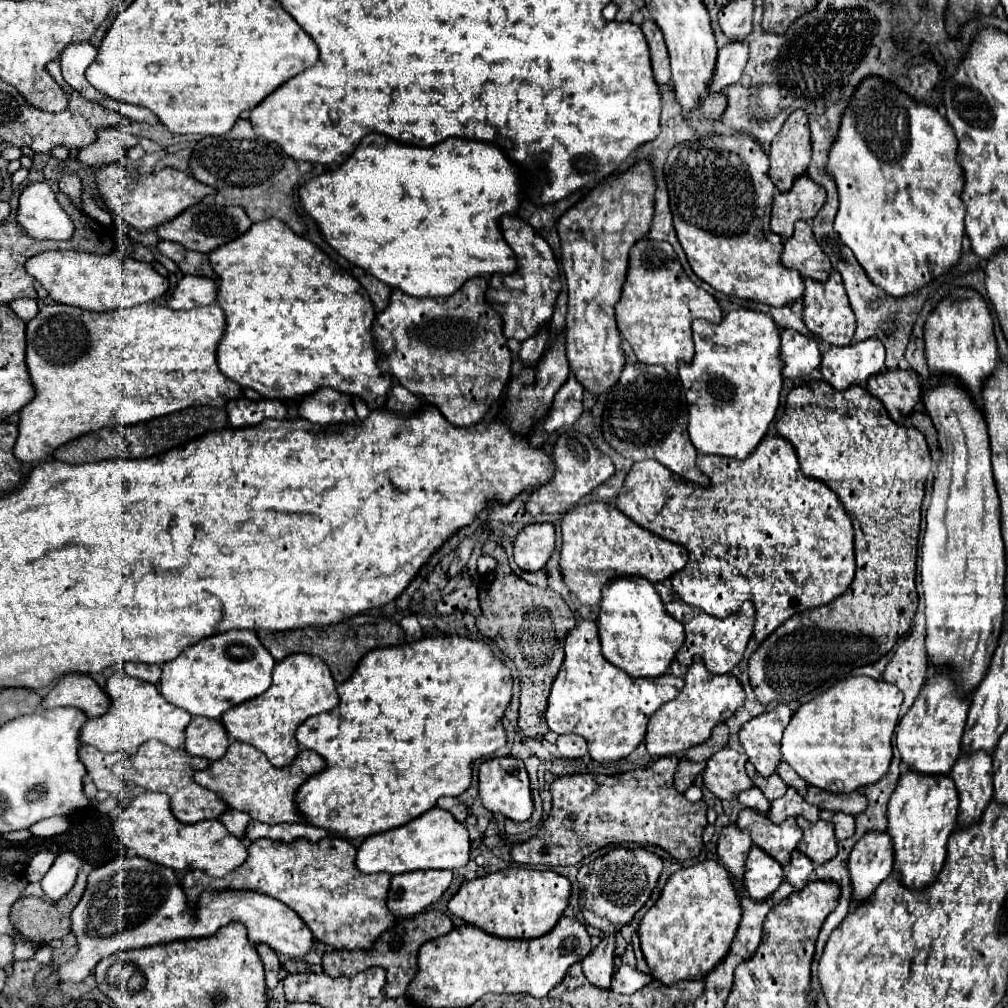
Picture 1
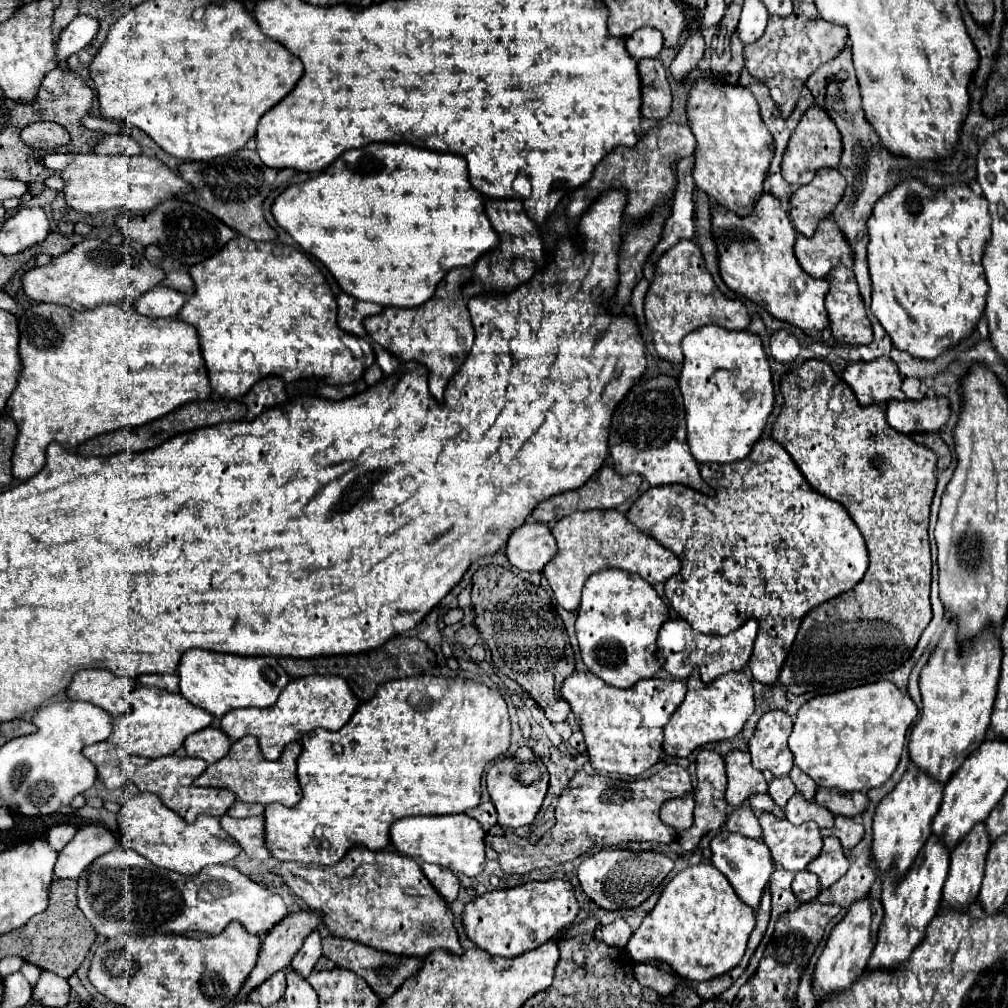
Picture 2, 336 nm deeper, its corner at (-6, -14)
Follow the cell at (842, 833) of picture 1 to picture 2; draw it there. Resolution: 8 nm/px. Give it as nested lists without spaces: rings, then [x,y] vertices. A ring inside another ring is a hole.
[[[836,817],[836,825],[832,829],[822,831],[822,835],[834,835],[840,839],[844,849],[852,849],[856,847],[856,843],[860,843],[860,839],[864,837],[864,827],[860,821],[850,819],[850,817]]]

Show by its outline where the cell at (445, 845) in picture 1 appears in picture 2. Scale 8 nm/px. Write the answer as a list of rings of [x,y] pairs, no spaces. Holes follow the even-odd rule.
[[[420,815],[404,817],[390,829],[390,843],[398,853],[418,859],[420,863],[436,863],[454,873],[476,877],[484,869],[484,831],[474,817],[460,815]]]

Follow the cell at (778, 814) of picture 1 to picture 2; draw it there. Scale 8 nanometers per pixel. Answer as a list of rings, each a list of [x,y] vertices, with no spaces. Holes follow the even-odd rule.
[[[796,793],[788,801],[788,805],[784,807],[784,815],[792,825],[802,825],[806,821],[816,821],[820,827],[830,829],[832,823],[834,823],[834,815],[828,809],[816,805],[814,801],[806,801],[800,793]]]

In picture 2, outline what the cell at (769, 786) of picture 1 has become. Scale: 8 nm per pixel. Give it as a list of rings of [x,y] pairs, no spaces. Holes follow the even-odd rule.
[[[766,773],[766,781],[768,781],[768,795],[774,799],[774,803],[778,807],[786,807],[788,799],[796,793],[796,787],[794,787],[792,779],[788,775],[774,777],[774,775]]]

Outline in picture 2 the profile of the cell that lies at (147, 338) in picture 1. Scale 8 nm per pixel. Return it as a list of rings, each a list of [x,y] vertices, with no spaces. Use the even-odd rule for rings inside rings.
[[[32,303],[18,321],[20,321],[22,373],[18,379],[18,387],[14,389],[14,393],[10,395],[10,399],[6,403],[6,413],[18,425],[18,439],[16,439],[16,447],[14,447],[14,455],[12,455],[12,473],[14,473],[14,477],[18,477],[22,481],[34,477],[44,467],[44,455],[46,455],[46,447],[50,443],[60,443],[66,451],[72,451],[80,443],[84,443],[84,441],[88,441],[100,433],[116,431],[122,427],[140,427],[148,421],[154,421],[154,419],[160,419],[160,417],[172,413],[172,409],[176,411],[178,407],[182,407],[186,403],[204,401],[204,399],[210,399],[210,395],[212,395],[210,379],[206,373],[206,363],[204,363],[202,351],[200,351],[198,331],[194,325],[190,325],[182,319],[150,319],[150,317],[140,315],[132,305],[100,305],[92,311],[74,311],[74,309],[64,307],[64,305]]]

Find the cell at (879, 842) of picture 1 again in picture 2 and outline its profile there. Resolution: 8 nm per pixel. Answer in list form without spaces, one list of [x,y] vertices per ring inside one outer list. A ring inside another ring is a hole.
[[[866,895],[864,899],[858,899],[858,903],[852,903],[846,917],[830,931],[830,937],[814,969],[814,991],[822,991],[820,999],[828,997],[830,993],[848,989],[854,983],[854,979],[862,975],[862,971],[866,969],[868,957],[872,955],[872,949],[876,945],[878,927],[882,919],[884,919],[884,911],[882,911],[880,899]]]

